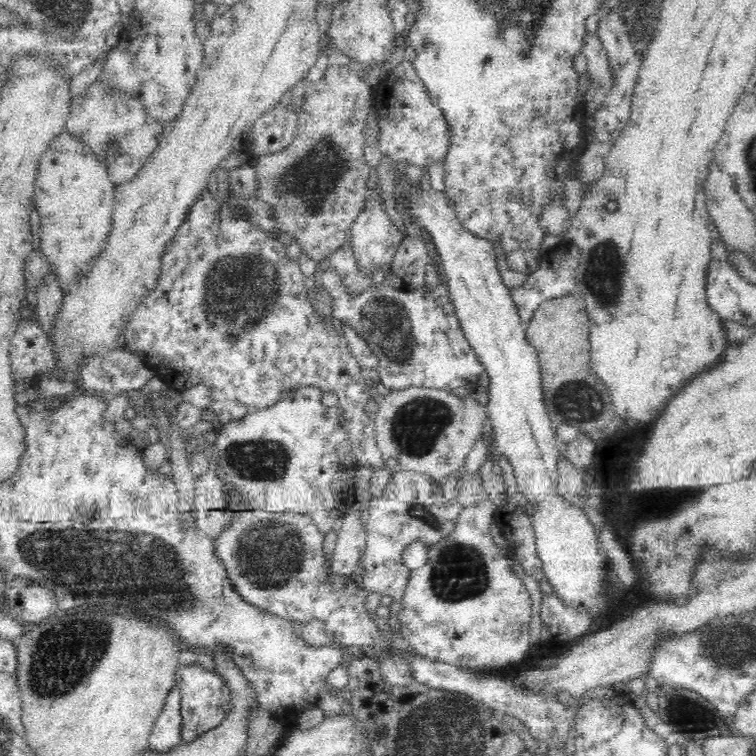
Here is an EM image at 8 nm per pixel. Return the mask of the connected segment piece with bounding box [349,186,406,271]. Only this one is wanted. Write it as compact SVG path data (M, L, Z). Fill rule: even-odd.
M377 186L372 189L368 200L365 200L362 213L355 218L350 230L349 241L358 263L368 271L372 271L376 266L388 268L393 259L399 256L400 244L402 244L405 236L404 230L393 224L390 214L386 212L384 196L382 196L380 187Z

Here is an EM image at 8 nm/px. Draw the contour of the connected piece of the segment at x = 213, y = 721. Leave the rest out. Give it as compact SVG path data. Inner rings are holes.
M192 659L192 666L180 667L177 687L182 695L182 734L184 742L190 743L220 726L227 719L232 708L232 688L218 671L204 668L202 664Z

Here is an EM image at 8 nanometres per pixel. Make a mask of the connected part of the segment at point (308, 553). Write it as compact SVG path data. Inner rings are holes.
M265 510L233 511L230 522L213 538L214 553L226 571L228 580L242 600L270 615L288 622L302 622L304 627L314 621L324 624L330 645L372 646L384 645L384 636L372 619L366 600L370 590L360 586L357 576L342 574L332 569L332 558L324 555L326 532L308 513Z

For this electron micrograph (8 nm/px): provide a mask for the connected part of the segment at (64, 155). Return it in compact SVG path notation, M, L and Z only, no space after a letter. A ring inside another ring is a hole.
M68 130L56 136L48 152L42 156L35 182L36 212L41 218L39 246L48 258L50 270L60 274L62 288L75 279L80 271L84 271L87 262L102 248L110 230L110 218L114 208L114 186L115 184L108 180L106 168L100 164L94 150L88 148L79 136L70 134Z

